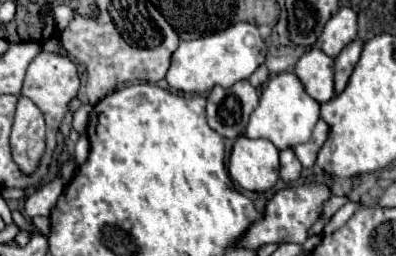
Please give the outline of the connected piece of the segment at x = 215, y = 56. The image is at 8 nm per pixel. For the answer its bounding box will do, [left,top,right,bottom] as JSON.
[167,23,265,93]

